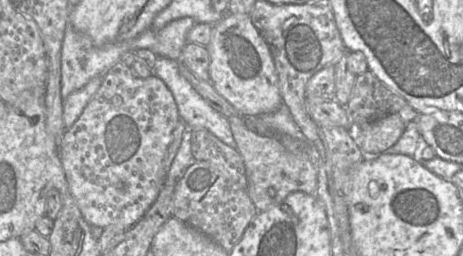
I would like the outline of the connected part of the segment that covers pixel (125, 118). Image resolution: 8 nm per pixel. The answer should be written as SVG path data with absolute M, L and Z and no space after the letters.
M118 62L103 75L100 88L76 122L65 130L60 143L61 163L70 192L89 225L103 229L115 225L128 230L142 219L165 184L163 159L179 119L172 93L155 74L139 78L131 67Z

